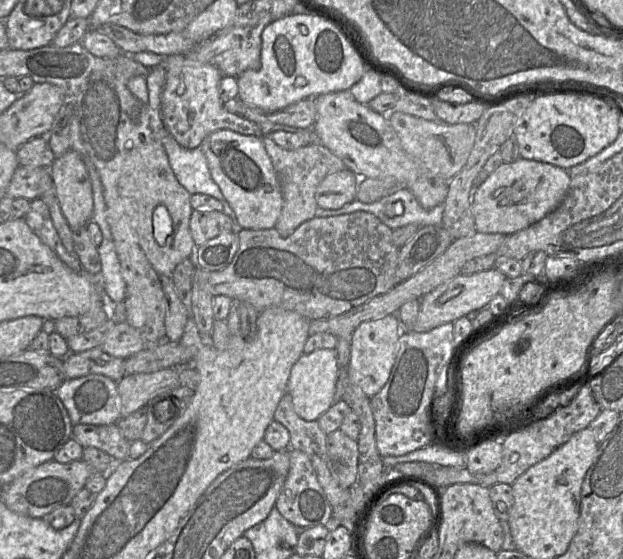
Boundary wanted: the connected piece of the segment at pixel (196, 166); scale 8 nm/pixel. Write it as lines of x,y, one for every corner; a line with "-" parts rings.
171,134
164,137
162,144
175,177
190,195
205,194
223,203
224,196
211,177
201,147
184,148
176,142

